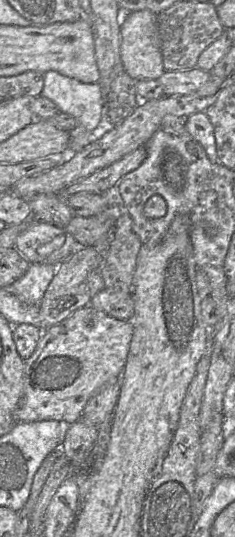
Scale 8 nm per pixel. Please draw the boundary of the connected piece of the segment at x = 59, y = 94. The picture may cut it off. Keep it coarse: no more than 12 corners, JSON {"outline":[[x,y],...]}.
{"outline":[[43,74],[41,96],[73,116],[69,154],[92,142],[103,108],[98,83]]}

